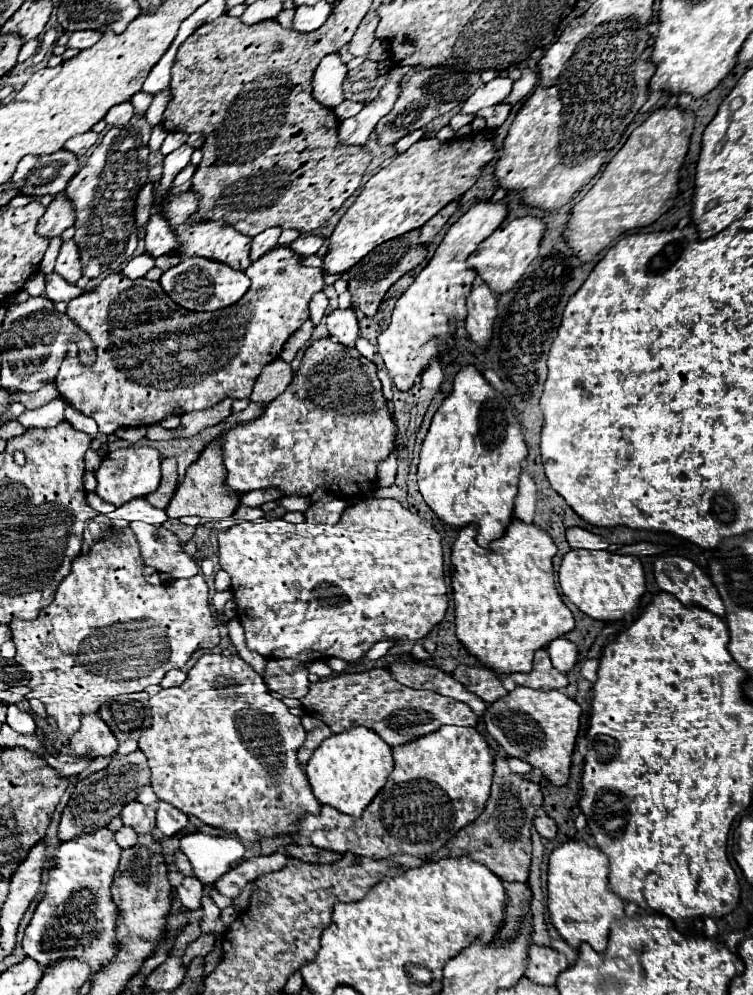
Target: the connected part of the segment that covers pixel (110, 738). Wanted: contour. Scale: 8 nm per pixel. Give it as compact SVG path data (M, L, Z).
M88 714L82 716L82 726L76 734L70 736L70 748L76 752L76 756L114 756L118 750L118 740L110 732L110 728L104 724L100 714Z

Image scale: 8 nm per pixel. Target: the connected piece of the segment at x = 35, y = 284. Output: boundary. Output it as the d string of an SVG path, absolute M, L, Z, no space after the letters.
M36 272L34 278L29 279L25 285L24 290L31 296L37 297L44 294L45 289L45 277L41 272Z

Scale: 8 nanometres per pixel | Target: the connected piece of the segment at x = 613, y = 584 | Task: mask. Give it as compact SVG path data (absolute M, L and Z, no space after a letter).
M570 550L562 558L558 578L564 596L586 616L602 622L616 622L626 614L632 614L646 592L640 560L636 556L620 556L608 550Z

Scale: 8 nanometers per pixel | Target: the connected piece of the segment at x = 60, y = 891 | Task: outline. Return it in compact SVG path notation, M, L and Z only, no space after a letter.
M108 828L96 830L94 834L84 834L80 838L62 842L54 852L54 866L50 868L50 880L46 884L46 894L40 900L30 926L24 932L22 948L24 952L36 960L40 966L52 966L64 958L80 958L90 966L90 972L96 974L104 968L106 962L112 962L116 952L120 950L120 942L116 938L116 904L112 902L112 878L118 870L122 848L114 840L114 832Z

